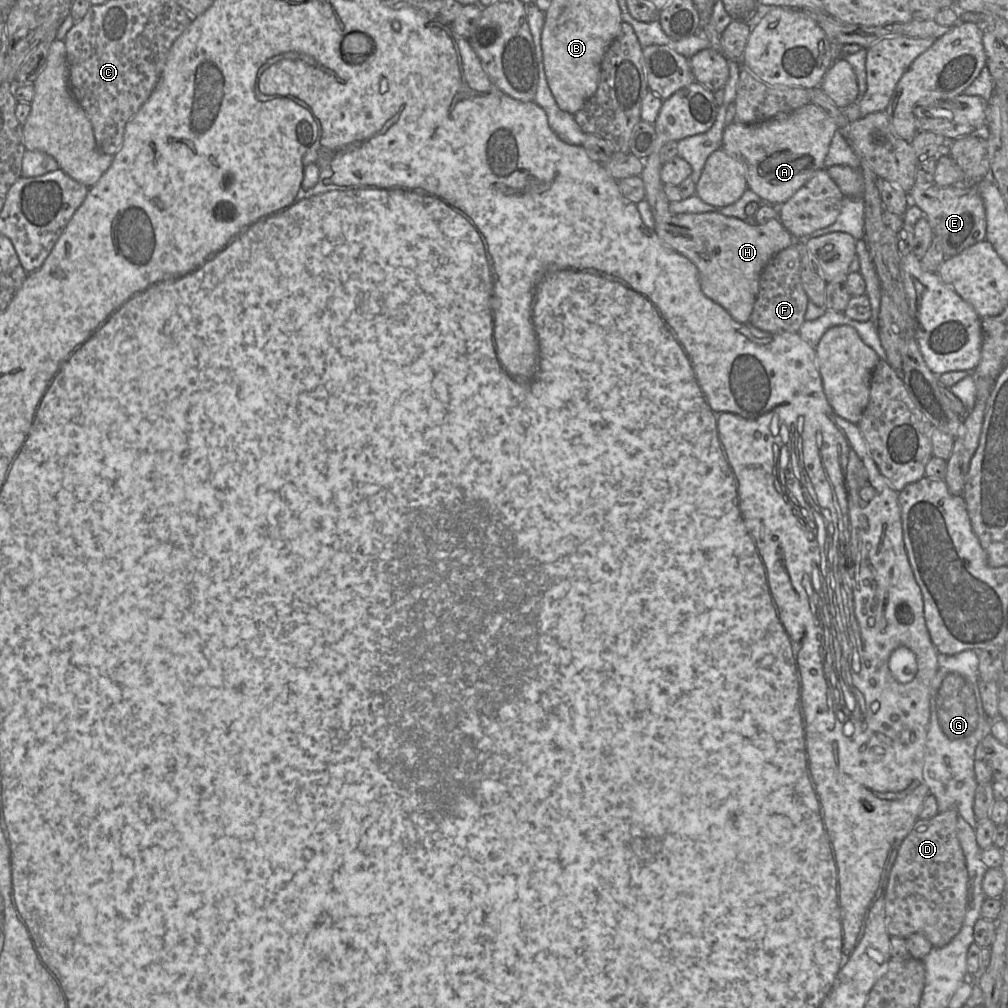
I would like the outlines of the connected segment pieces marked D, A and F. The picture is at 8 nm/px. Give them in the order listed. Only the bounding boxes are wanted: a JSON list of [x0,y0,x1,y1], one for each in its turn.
[[884,809,968,948],[721,103,838,206],[750,245,809,333]]

